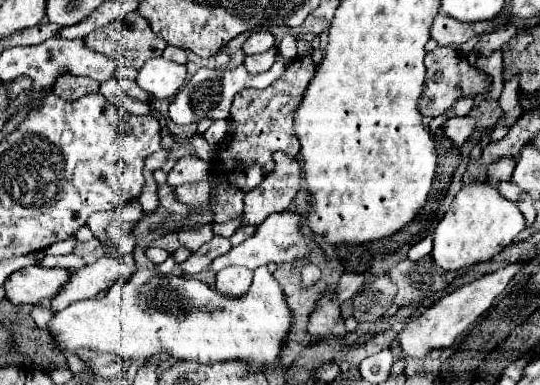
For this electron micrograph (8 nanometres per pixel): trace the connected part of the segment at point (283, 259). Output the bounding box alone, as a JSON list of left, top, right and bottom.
[211,208,311,272]

